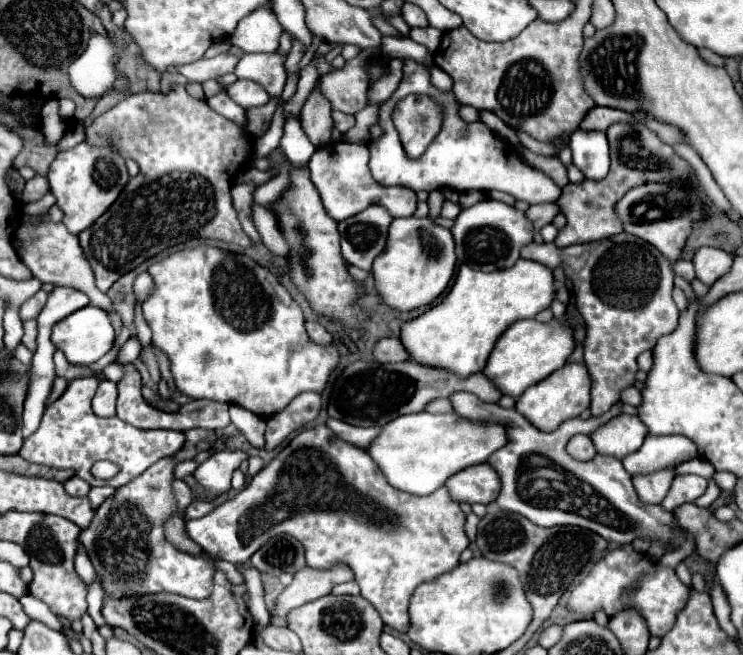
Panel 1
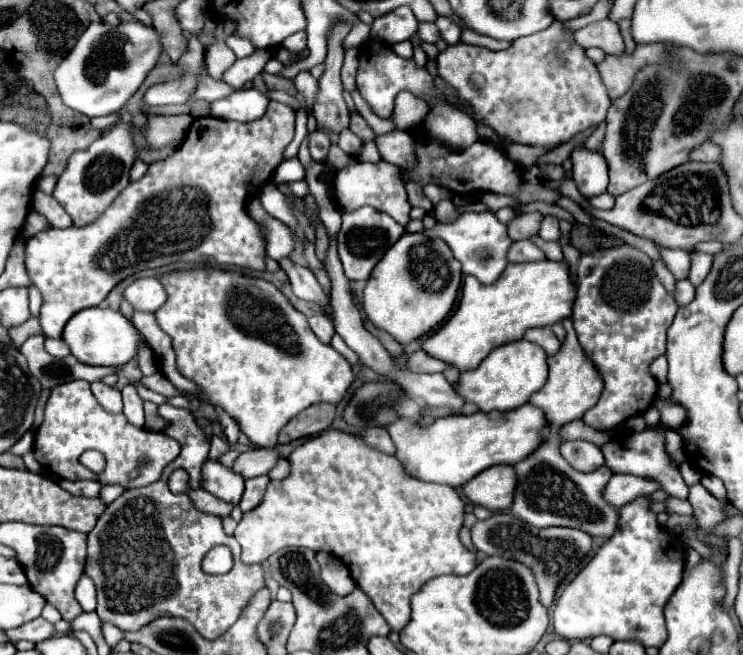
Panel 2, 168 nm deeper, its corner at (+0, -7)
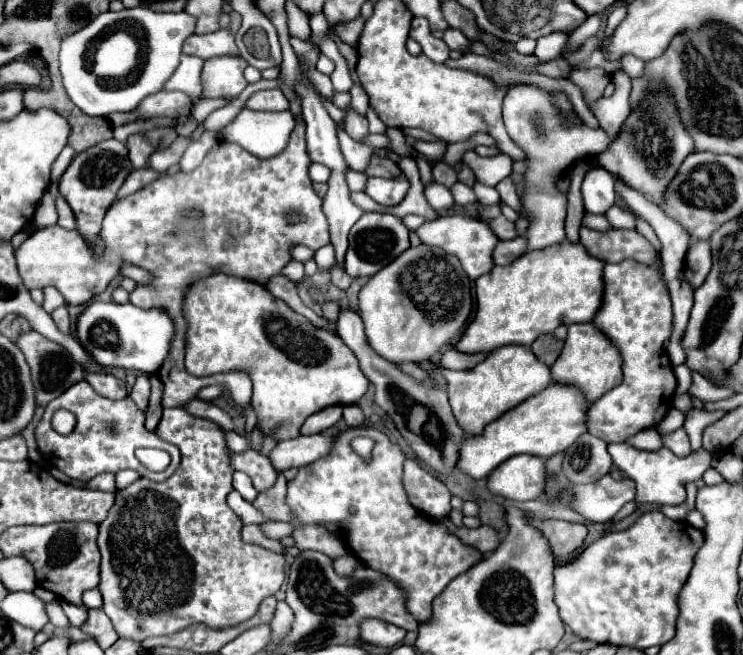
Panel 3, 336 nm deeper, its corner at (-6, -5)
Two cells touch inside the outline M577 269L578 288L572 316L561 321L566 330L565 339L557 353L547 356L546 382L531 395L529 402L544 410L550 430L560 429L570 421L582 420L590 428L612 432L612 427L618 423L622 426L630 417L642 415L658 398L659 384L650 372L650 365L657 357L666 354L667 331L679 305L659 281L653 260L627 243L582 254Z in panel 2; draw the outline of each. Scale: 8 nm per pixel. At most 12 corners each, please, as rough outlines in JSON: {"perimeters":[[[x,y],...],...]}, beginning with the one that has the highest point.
{"perimeters":[[[627,243],[582,254],[571,319],[612,432],[658,398],[679,305]],[[571,317],[531,405],[560,429],[600,400],[602,374]]]}

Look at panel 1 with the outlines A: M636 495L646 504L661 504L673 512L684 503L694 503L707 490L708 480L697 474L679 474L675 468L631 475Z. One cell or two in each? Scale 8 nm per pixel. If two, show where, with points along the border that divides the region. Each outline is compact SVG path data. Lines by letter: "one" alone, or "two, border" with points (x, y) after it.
A: two, border (677, 475), (671, 481), (667, 494), (661, 500), (661, 503)

